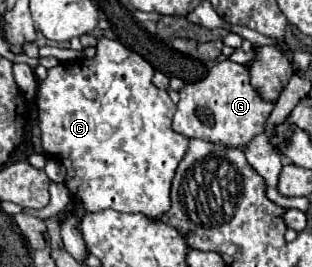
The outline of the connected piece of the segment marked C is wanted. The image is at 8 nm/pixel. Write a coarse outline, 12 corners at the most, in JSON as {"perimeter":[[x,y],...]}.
{"perimeter":[[119,40],[39,86],[87,212],[159,218],[189,140]]}

